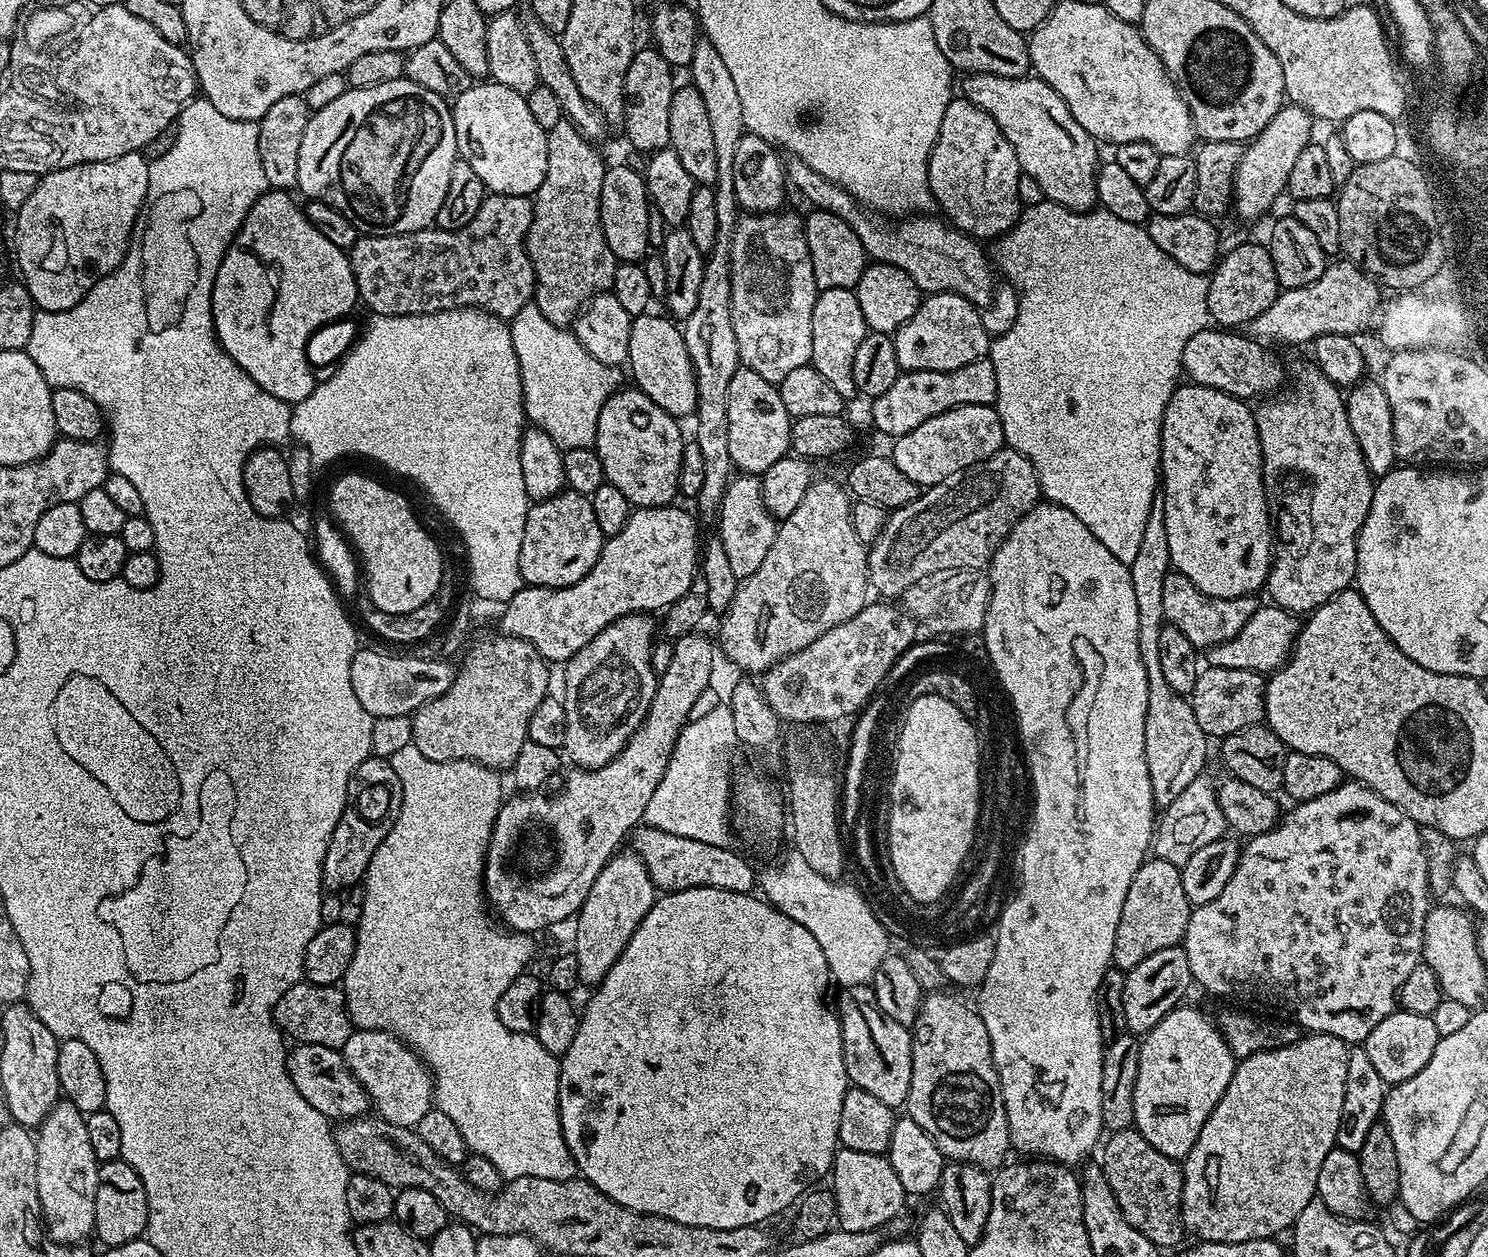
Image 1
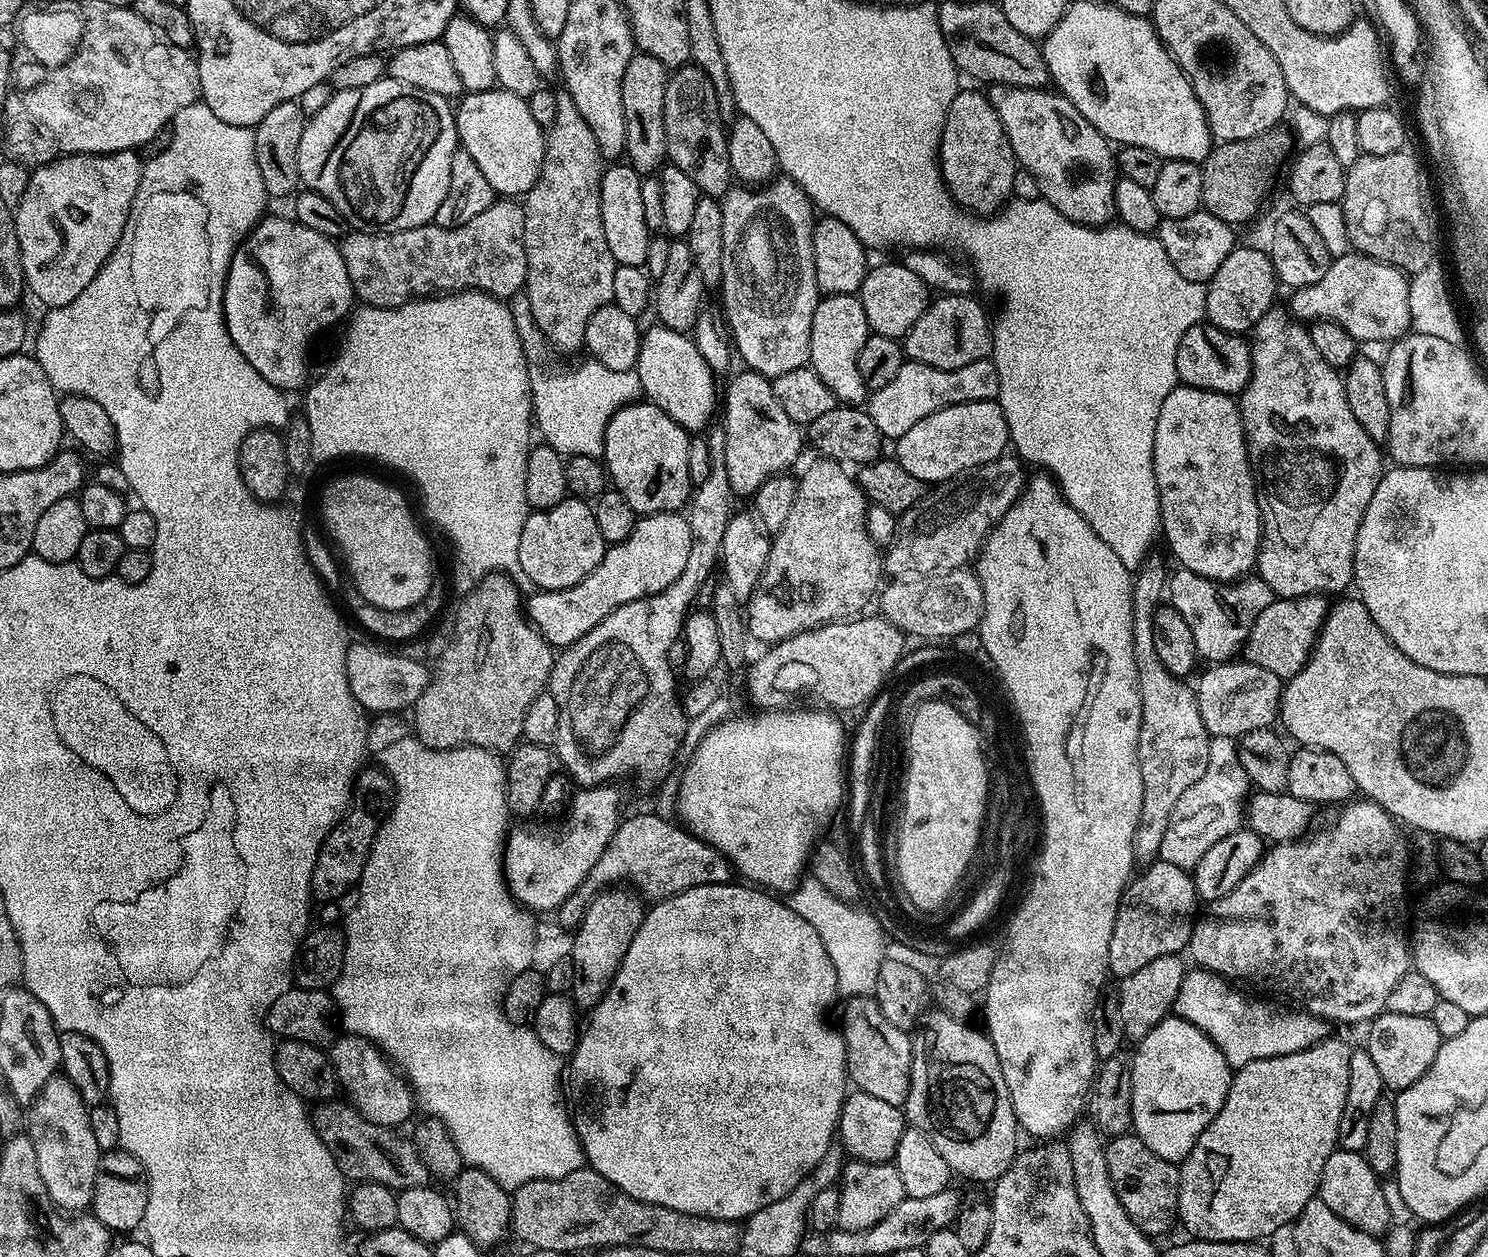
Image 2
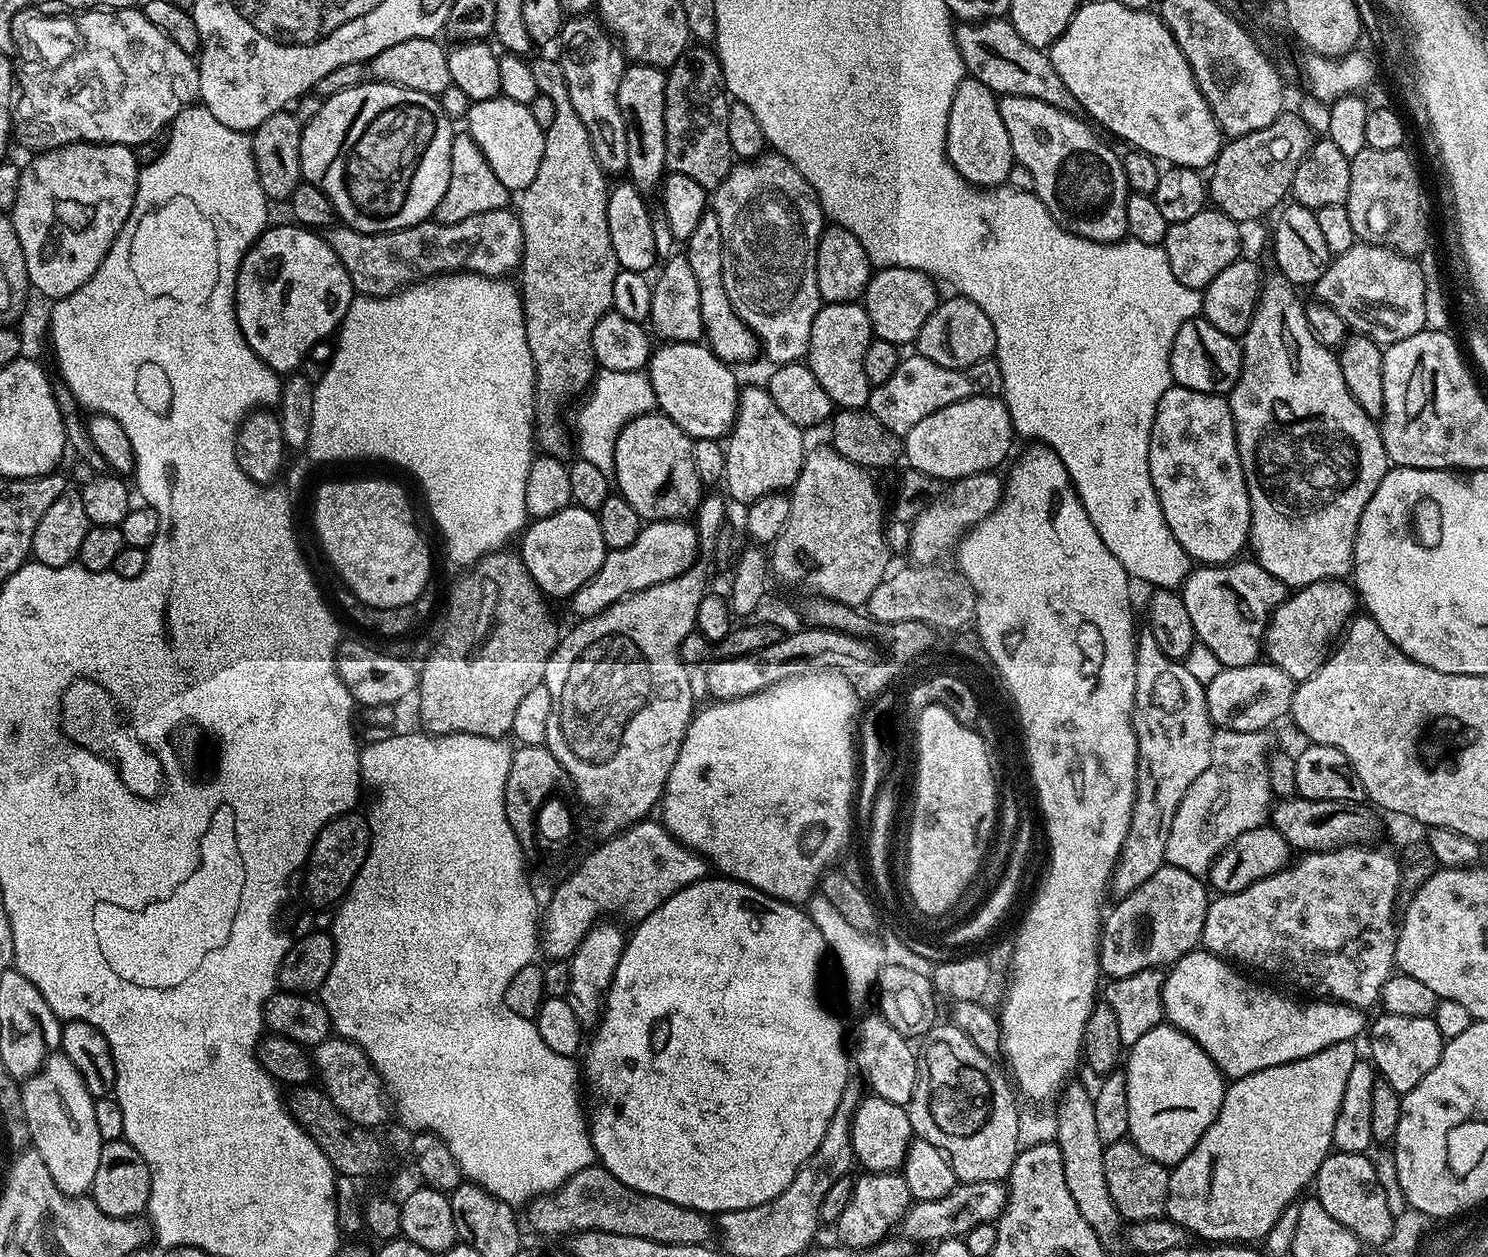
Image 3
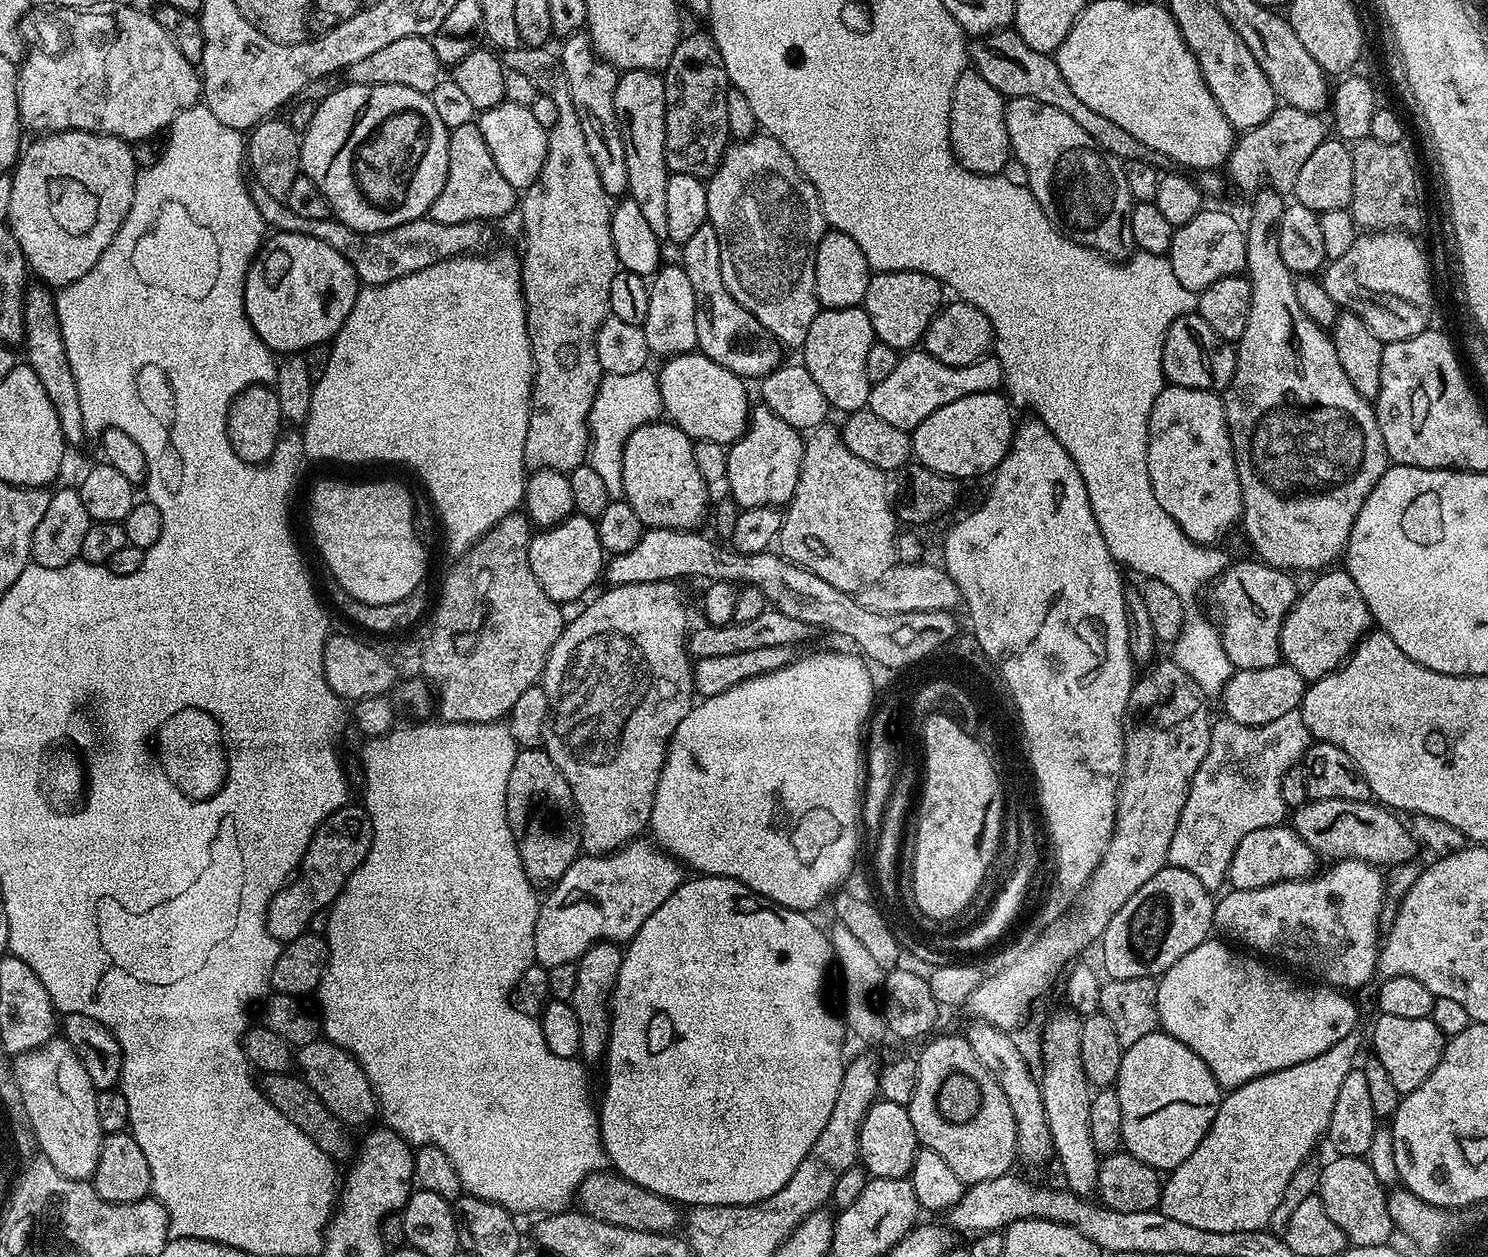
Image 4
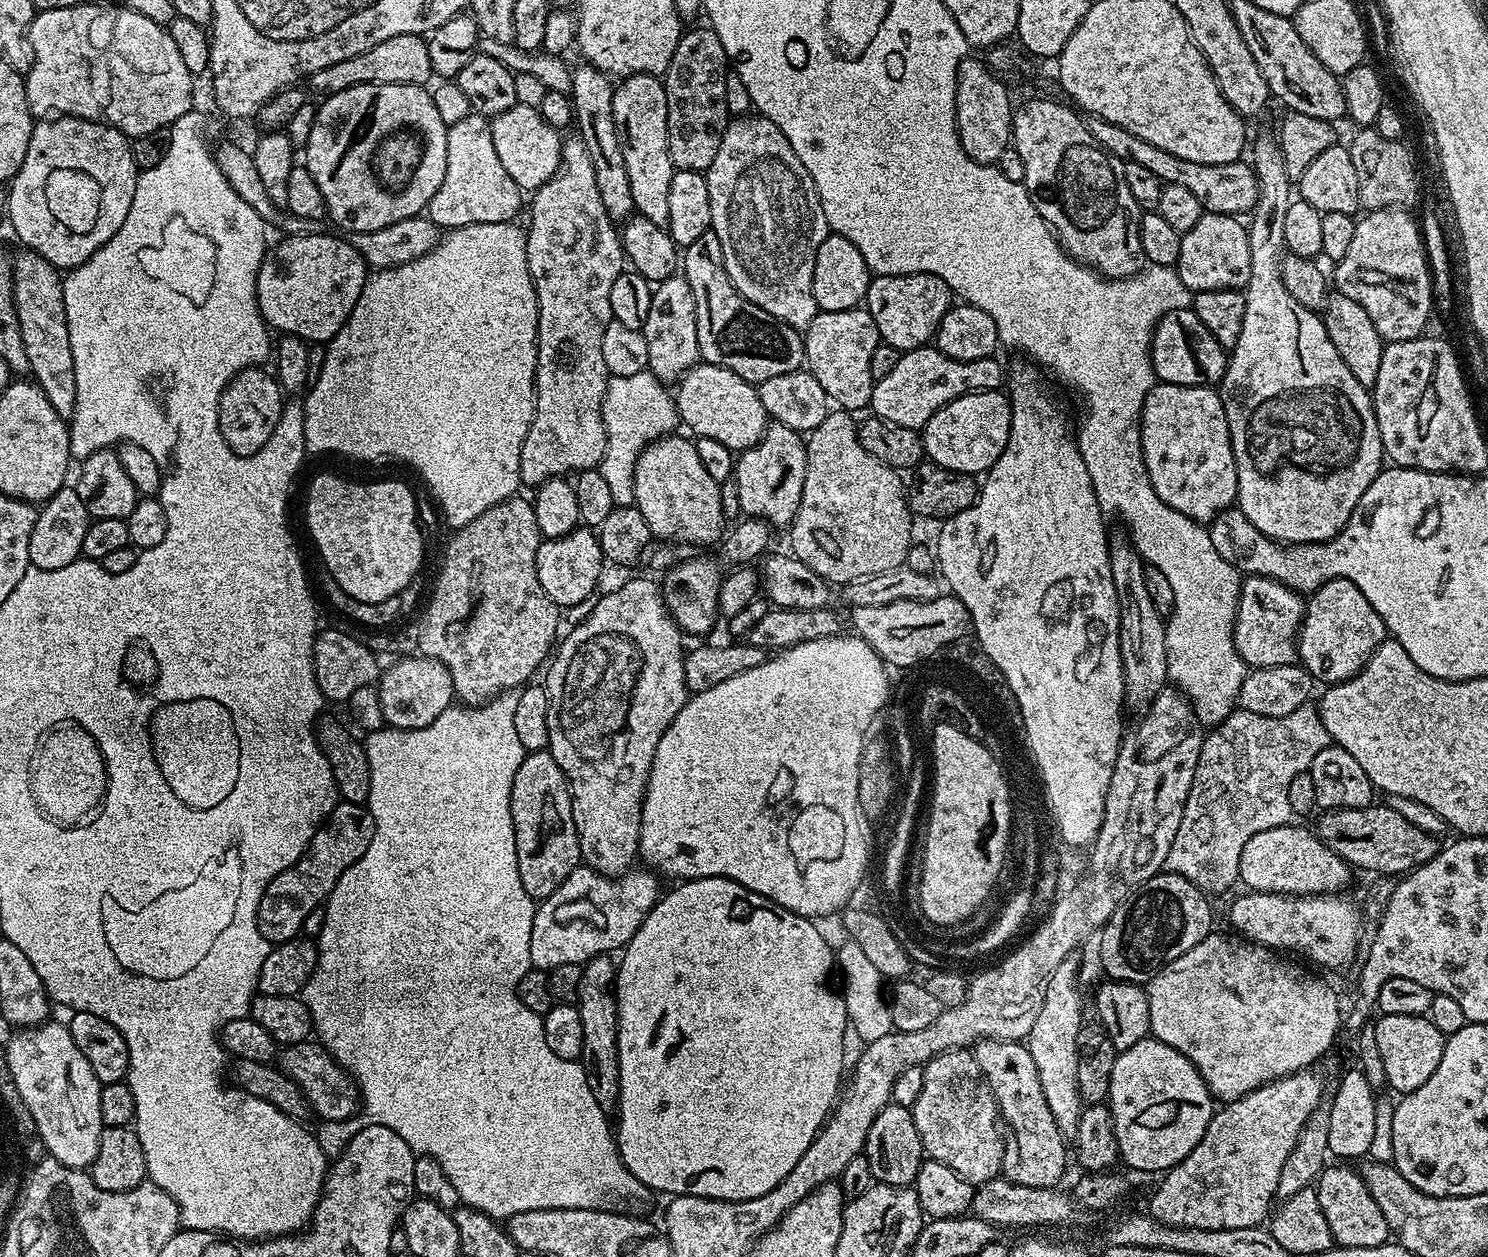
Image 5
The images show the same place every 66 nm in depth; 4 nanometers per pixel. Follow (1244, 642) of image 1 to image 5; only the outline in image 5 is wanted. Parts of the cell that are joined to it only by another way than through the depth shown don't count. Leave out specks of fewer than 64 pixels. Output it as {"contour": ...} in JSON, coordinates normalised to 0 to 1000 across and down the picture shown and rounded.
{"contour":[[[894,461],[878,475],[876,496],[872,507],[873,527],[888,545],[901,544],[917,532],[923,517],[931,508],[926,485],[918,479],[918,473],[909,461]]]}

